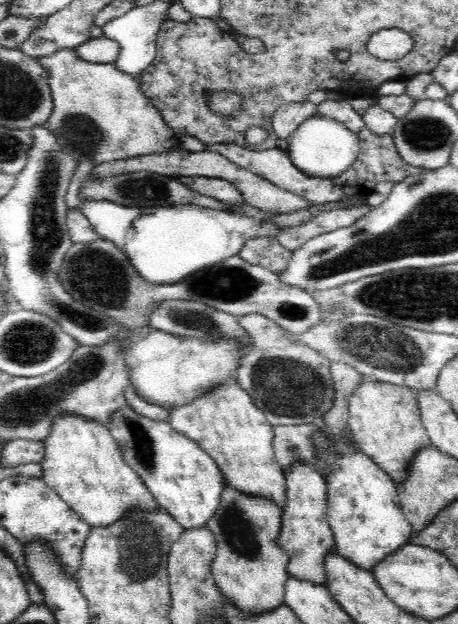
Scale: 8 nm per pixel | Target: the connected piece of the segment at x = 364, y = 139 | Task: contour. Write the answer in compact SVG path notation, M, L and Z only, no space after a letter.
M365 127L358 134L358 142L360 150L353 165L347 169L347 171L341 173L341 175L329 178L332 183L339 185L343 189L345 196L366 195L383 181L391 181L397 184L405 179L405 177L419 175L425 171L424 168L406 164L405 161L402 160L402 157L399 155L393 143L392 135L377 135Z

